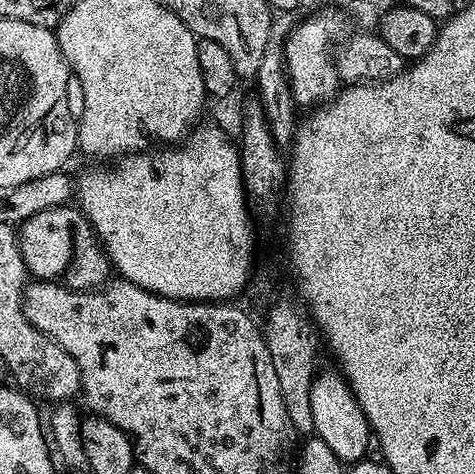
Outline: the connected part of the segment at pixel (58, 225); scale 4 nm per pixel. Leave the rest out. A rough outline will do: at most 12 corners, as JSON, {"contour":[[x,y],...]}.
{"contour":[[81,208],[17,226],[31,278],[93,291],[112,266]]}

